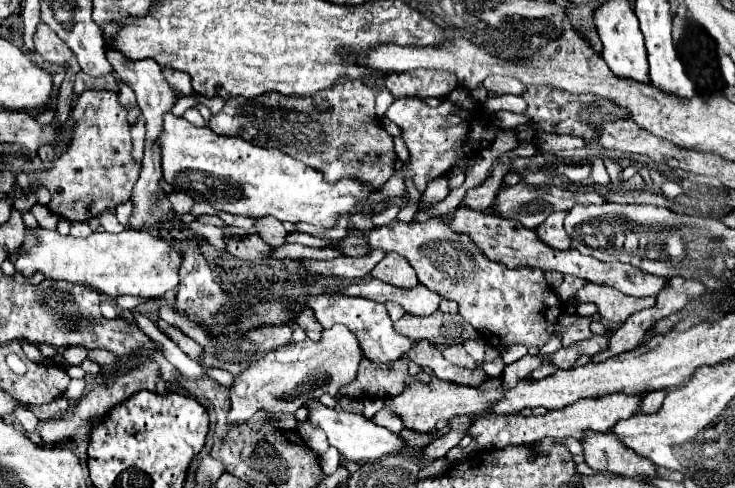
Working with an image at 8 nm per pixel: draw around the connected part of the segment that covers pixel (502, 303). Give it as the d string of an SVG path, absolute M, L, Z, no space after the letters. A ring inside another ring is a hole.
M448 212L440 218L430 218L422 224L402 224L394 220L390 226L382 226L370 232L356 230L350 234L368 236L374 248L380 248L384 252L398 252L400 256L404 256L416 270L418 280L442 298L454 300L458 304L460 316L470 322L488 344L496 348L506 348L512 344L542 348L552 334L560 334L562 348L568 348L574 342L592 336L592 318L574 314L574 324L560 324L560 318L564 314L560 298L552 288L548 288L544 272L540 268L520 266L510 270L504 264L492 262L480 252L480 248L468 234L450 228L452 218L454 212Z

